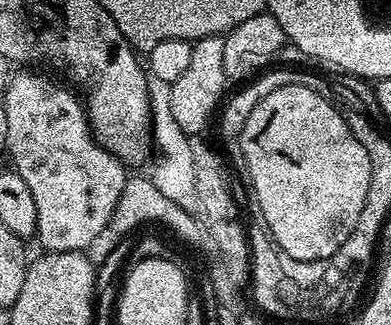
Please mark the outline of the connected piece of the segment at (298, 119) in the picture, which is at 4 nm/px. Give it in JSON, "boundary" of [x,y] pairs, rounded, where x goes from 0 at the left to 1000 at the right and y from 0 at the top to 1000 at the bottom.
{"boundary":[[[767,258],[719,265],[708,277],[698,277],[698,289],[678,289],[678,302],[668,302],[668,314],[657,314],[657,326],[647,326],[647,351],[637,351],[637,363],[627,363],[627,388],[611,415],[616,480],[627,486],[627,526],[637,538],[652,542],[652,578],[662,578],[662,615],[673,615],[678,677],[693,677],[693,692],[680,705],[698,726],[714,726],[714,751],[724,751],[724,763],[734,763],[742,788],[836,788],[836,775],[847,775],[847,763],[857,763],[857,751],[867,751],[867,738],[877,738],[877,726],[887,726],[887,714],[898,714],[898,689],[908,689],[908,665],[918,665],[918,628],[928,628],[928,591],[939,591],[944,578],[939,557],[944,474],[934,462],[934,449],[923,449],[923,437],[908,422],[898,391],[882,375],[875,342],[864,329],[857,335],[844,320],[847,314],[839,298],[811,289]]]}

